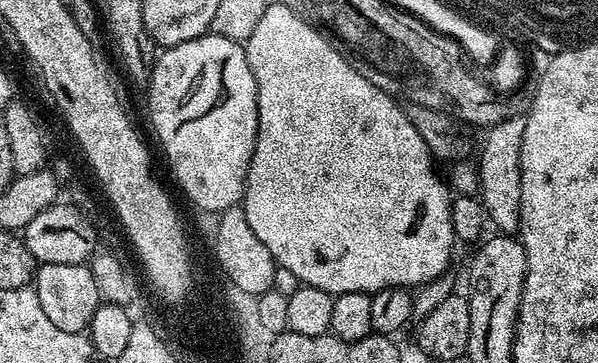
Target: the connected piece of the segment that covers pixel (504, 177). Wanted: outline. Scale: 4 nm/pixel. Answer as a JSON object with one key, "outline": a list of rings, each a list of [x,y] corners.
{"outline":[[[513,116],[502,120],[496,126],[487,127],[484,147],[480,150],[478,173],[480,185],[478,197],[488,213],[488,221],[497,231],[509,236],[515,235],[520,228],[520,205],[522,204],[522,138],[524,136],[524,118]]]}

